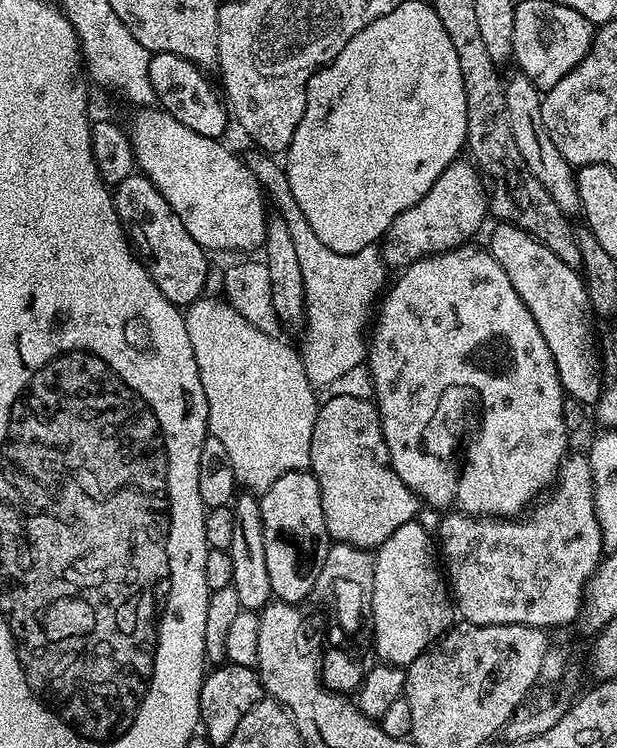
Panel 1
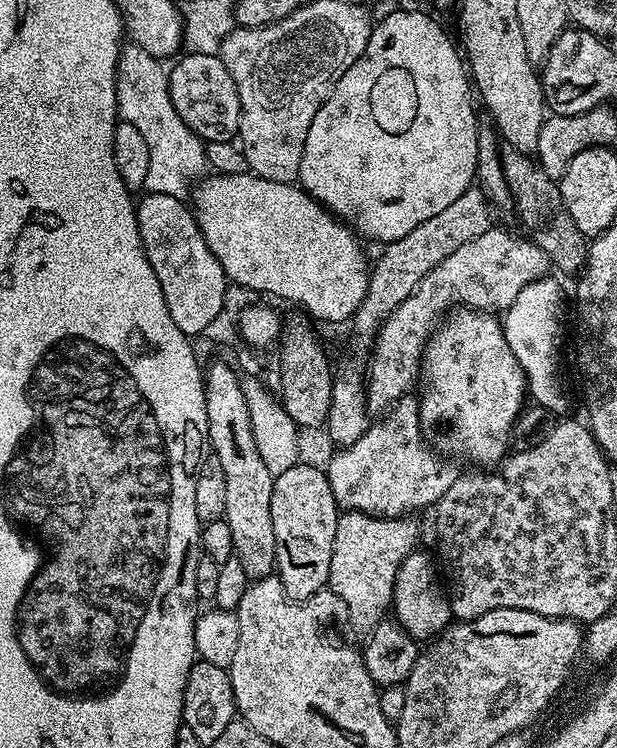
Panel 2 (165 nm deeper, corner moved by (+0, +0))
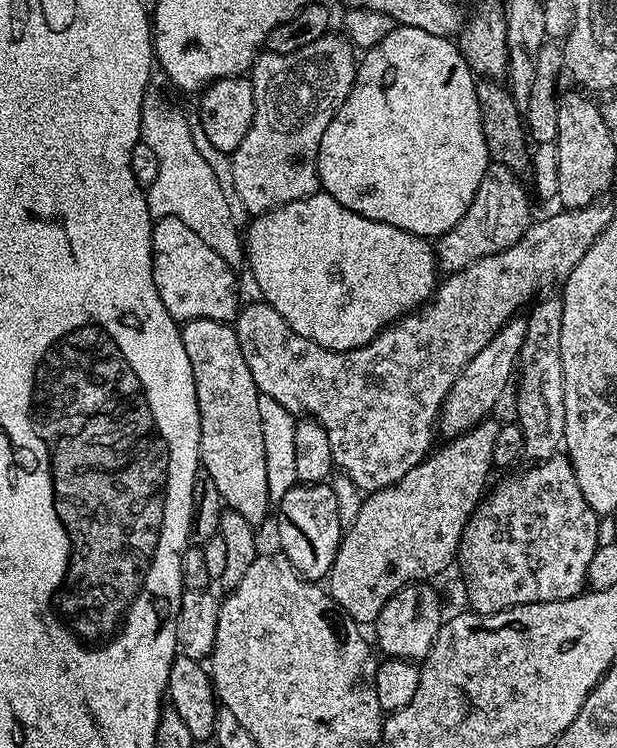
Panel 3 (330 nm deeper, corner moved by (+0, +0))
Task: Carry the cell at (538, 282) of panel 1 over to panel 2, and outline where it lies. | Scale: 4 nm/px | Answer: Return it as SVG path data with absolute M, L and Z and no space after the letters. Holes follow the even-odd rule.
M553 278L535 280L518 293L518 298L503 313L504 337L514 350L514 358L523 370L528 383L527 395L535 403L553 414L564 414L568 408L568 396L560 381L560 343L564 340L564 292Z

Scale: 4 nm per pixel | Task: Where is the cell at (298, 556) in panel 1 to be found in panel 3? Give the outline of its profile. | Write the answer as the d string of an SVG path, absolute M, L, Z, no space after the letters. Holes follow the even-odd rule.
M297 483L278 501L280 513L276 516L276 532L280 535L279 551L306 580L320 582L332 569L338 554L342 529L338 518L338 498L331 483Z

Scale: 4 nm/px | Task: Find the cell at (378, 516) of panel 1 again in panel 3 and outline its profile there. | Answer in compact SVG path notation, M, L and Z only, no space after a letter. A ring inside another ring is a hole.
M523 315L513 316L500 327L498 334L494 334L494 338L490 338L490 342L486 342L486 346L482 346L482 350L478 350L478 354L474 354L474 358L470 358L470 362L458 374L454 386L450 386L450 394L444 399L444 405L440 407L439 435L441 432L444 438L461 436L493 415L492 407L499 402L508 379L510 384L517 371L527 329L528 321Z

